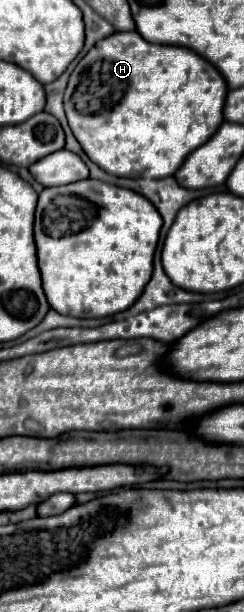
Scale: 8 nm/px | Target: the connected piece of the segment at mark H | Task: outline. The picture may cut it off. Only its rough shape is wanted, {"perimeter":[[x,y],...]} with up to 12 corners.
{"perimeter":[[94,44],[64,110],[104,172],[172,176],[218,130],[210,62]]}

